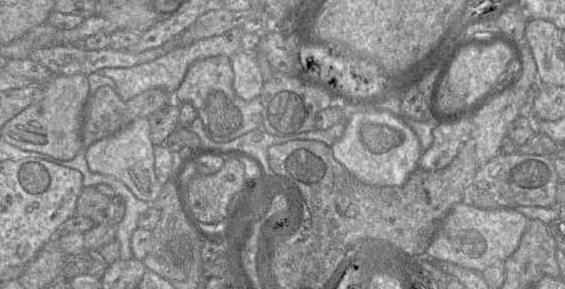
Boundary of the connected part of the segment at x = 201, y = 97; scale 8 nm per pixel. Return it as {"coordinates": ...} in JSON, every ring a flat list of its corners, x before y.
{"coordinates":[[214,56,194,62,173,94,173,102,190,103,197,111,207,136,227,143,262,127,262,103,258,98,246,101,233,88,234,72,228,56]]}

